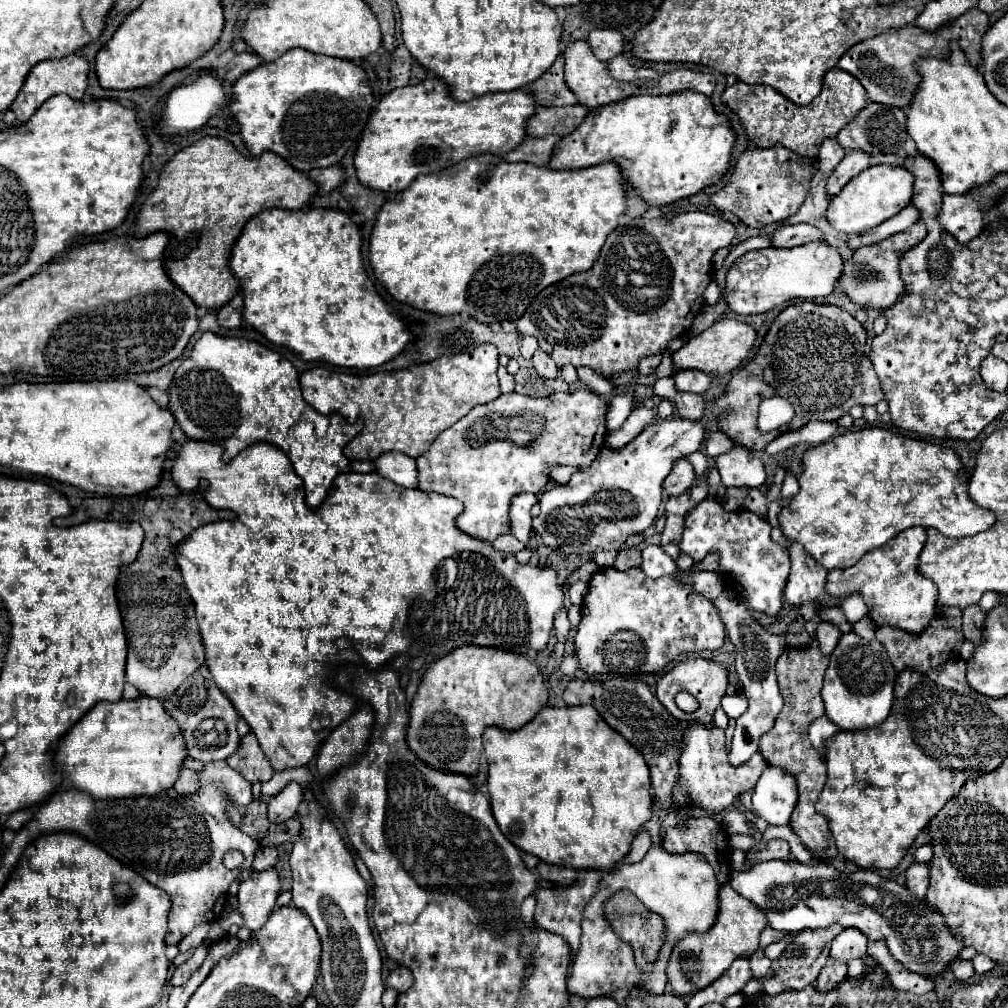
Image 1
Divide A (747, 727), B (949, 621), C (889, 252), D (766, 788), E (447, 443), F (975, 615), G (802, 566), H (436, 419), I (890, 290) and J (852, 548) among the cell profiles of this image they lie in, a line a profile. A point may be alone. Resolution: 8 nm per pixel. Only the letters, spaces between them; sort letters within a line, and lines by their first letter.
A
B
C I
D
E
F
G
H
J

